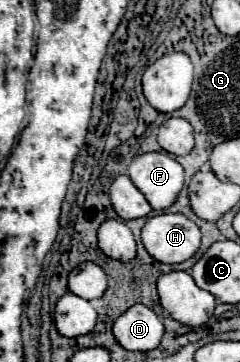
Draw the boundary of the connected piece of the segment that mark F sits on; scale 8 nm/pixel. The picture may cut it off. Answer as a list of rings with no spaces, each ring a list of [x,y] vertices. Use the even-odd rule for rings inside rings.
[[[166,153],[138,155],[128,167],[128,177],[156,211],[170,207],[184,185],[182,165]]]

